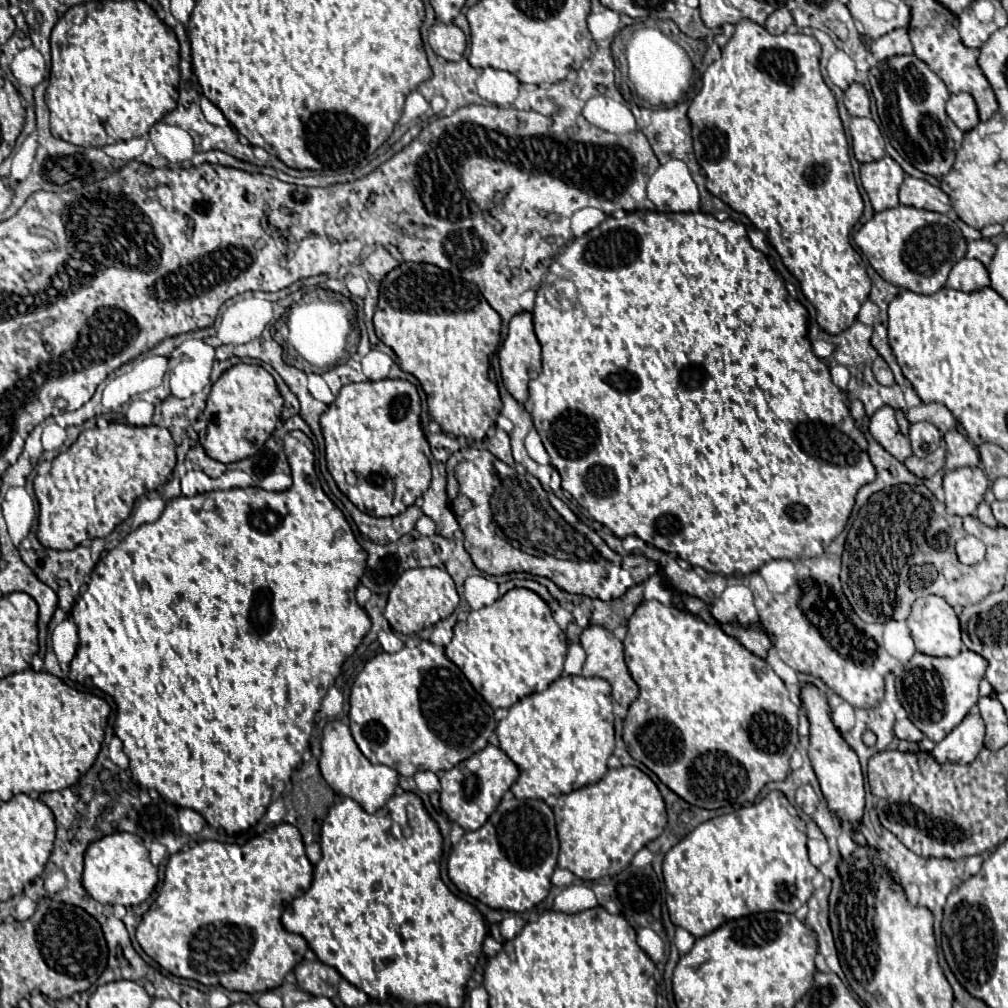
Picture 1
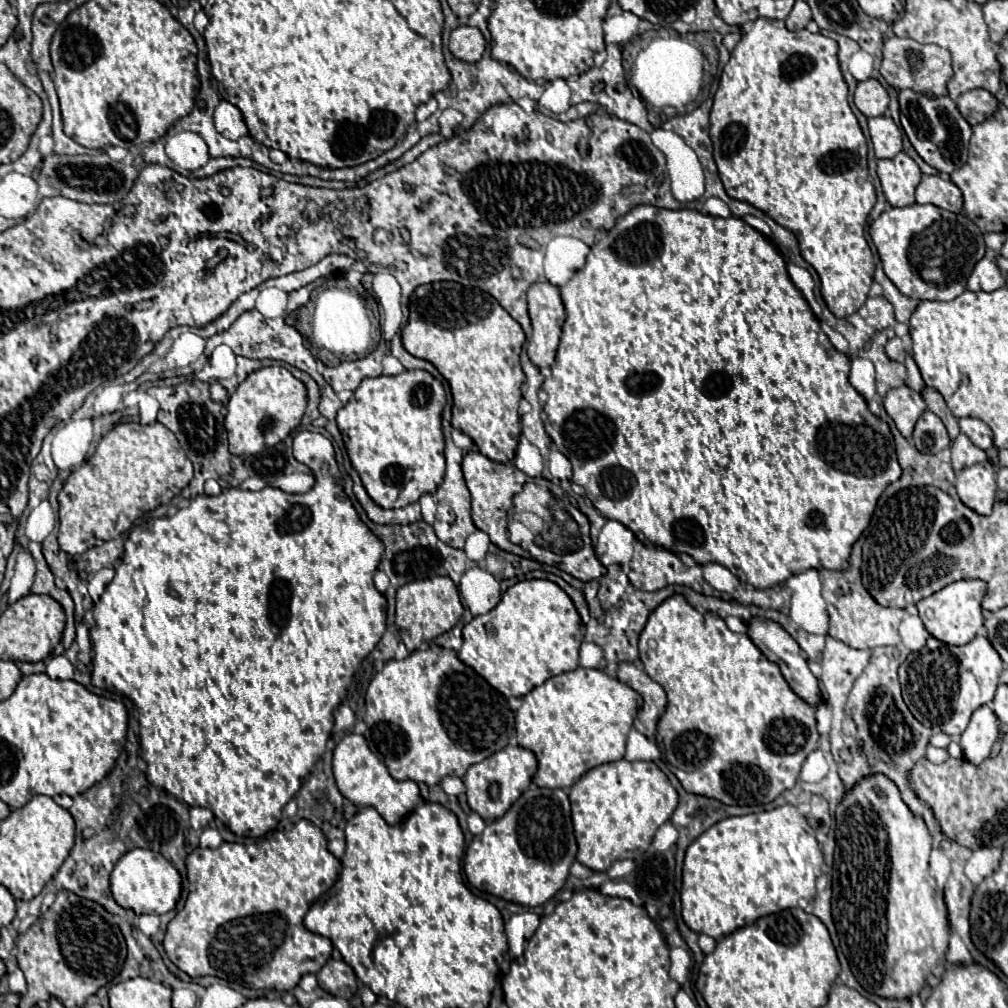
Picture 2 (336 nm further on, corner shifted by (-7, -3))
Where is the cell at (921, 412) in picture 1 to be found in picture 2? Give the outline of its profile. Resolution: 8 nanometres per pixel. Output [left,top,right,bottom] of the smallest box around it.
[958,417,992,449]

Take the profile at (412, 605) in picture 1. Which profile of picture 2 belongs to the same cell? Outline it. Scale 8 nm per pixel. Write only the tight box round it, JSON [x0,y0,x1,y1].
[396,577,464,649]

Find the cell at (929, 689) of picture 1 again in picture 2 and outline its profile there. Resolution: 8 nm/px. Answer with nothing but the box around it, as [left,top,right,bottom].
[898,635,1002,737]

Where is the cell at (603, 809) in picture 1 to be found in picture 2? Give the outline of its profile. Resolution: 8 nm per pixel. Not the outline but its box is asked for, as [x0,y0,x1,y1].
[572,761,678,871]

